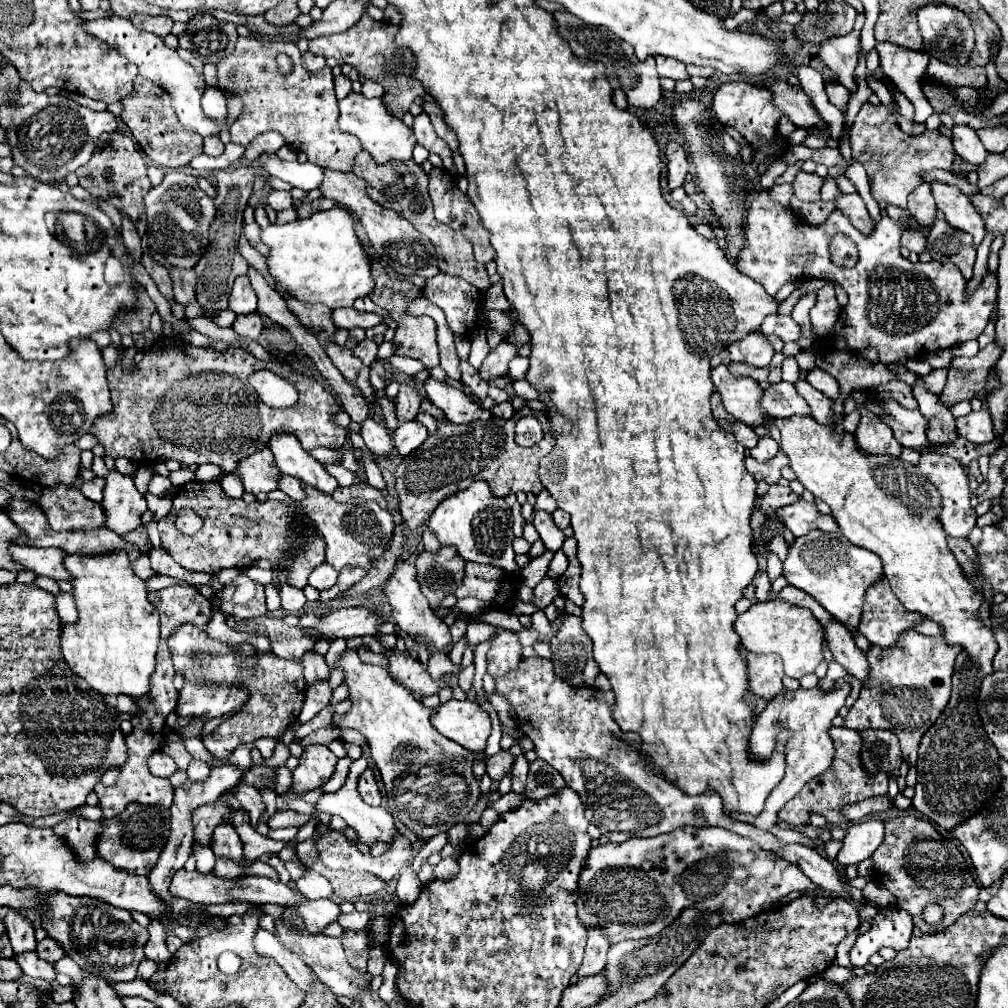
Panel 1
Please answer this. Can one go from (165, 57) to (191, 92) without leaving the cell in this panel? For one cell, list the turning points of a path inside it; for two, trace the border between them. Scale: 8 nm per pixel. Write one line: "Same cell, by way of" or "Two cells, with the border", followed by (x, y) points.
Same cell, by way of (176, 75)

